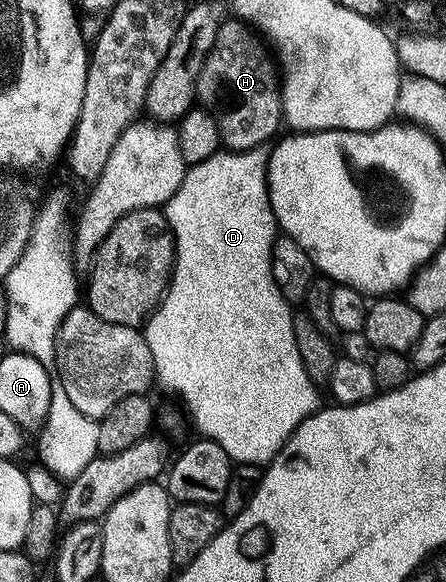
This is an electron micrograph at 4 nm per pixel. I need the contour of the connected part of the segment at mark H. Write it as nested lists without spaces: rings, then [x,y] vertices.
[[[230,18],[220,26],[216,42],[207,54],[198,75],[197,99],[217,116],[222,131],[222,142],[227,149],[248,152],[251,148],[263,147],[267,143],[265,140],[273,141],[279,135],[278,127],[283,127],[284,124],[280,68],[263,37],[251,25],[237,18]]]

